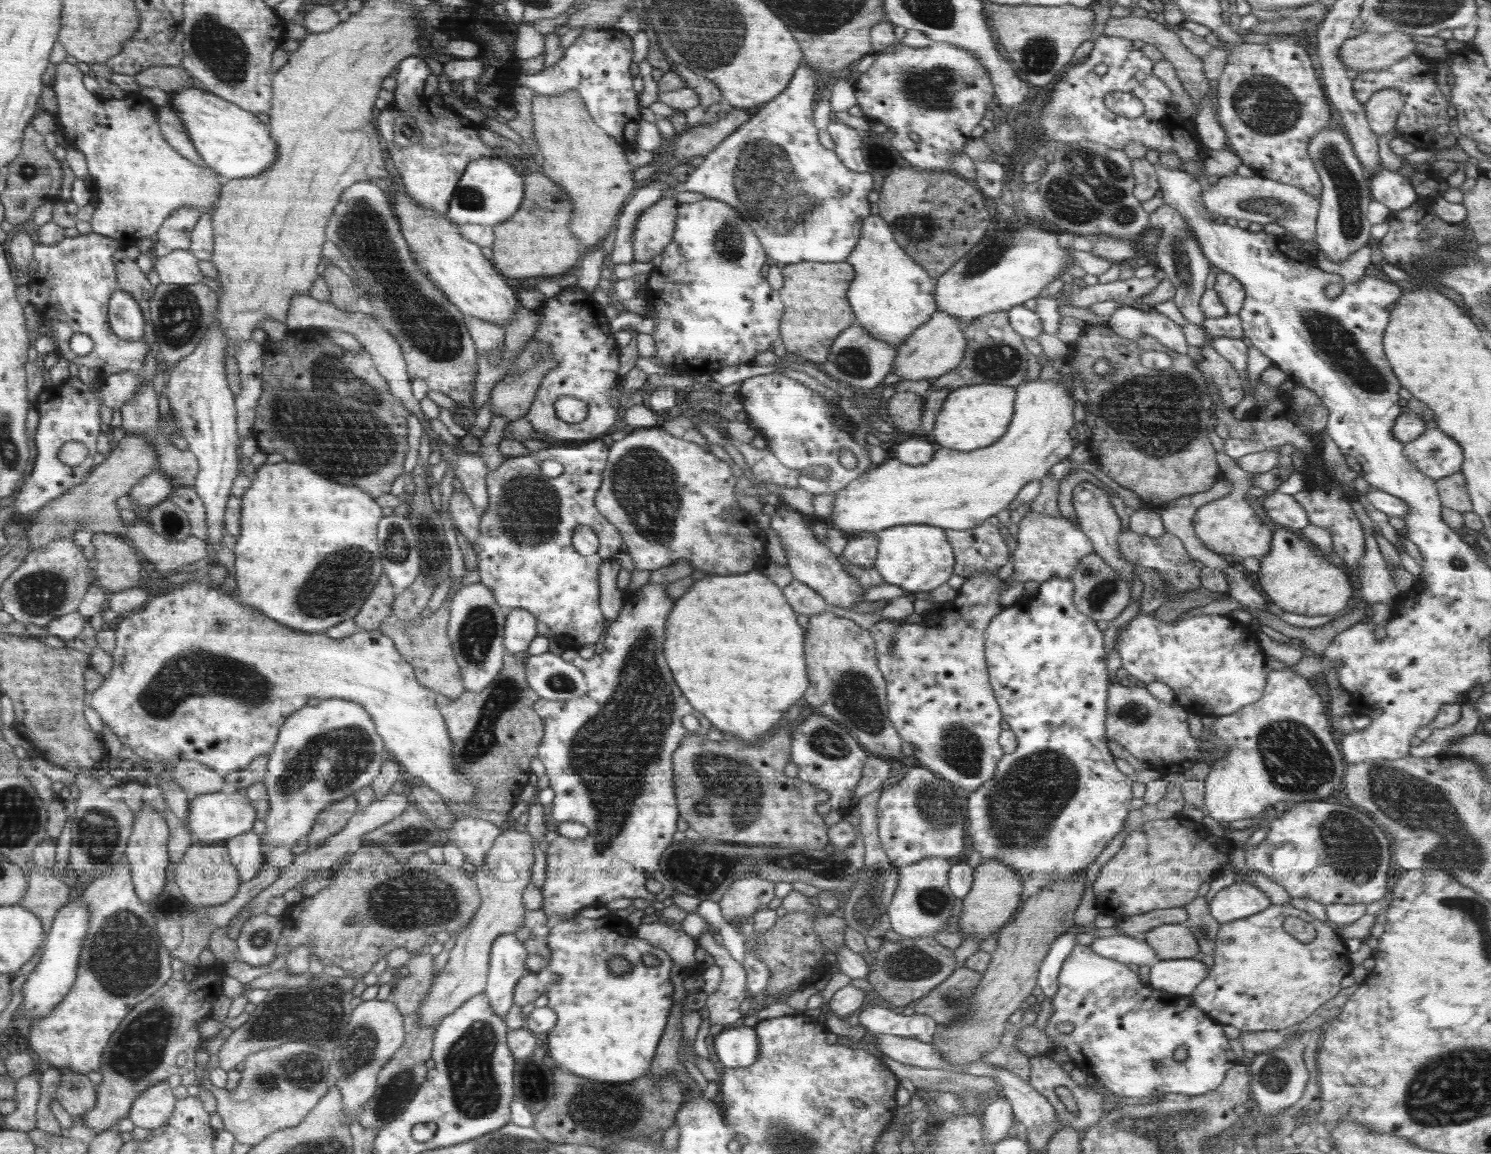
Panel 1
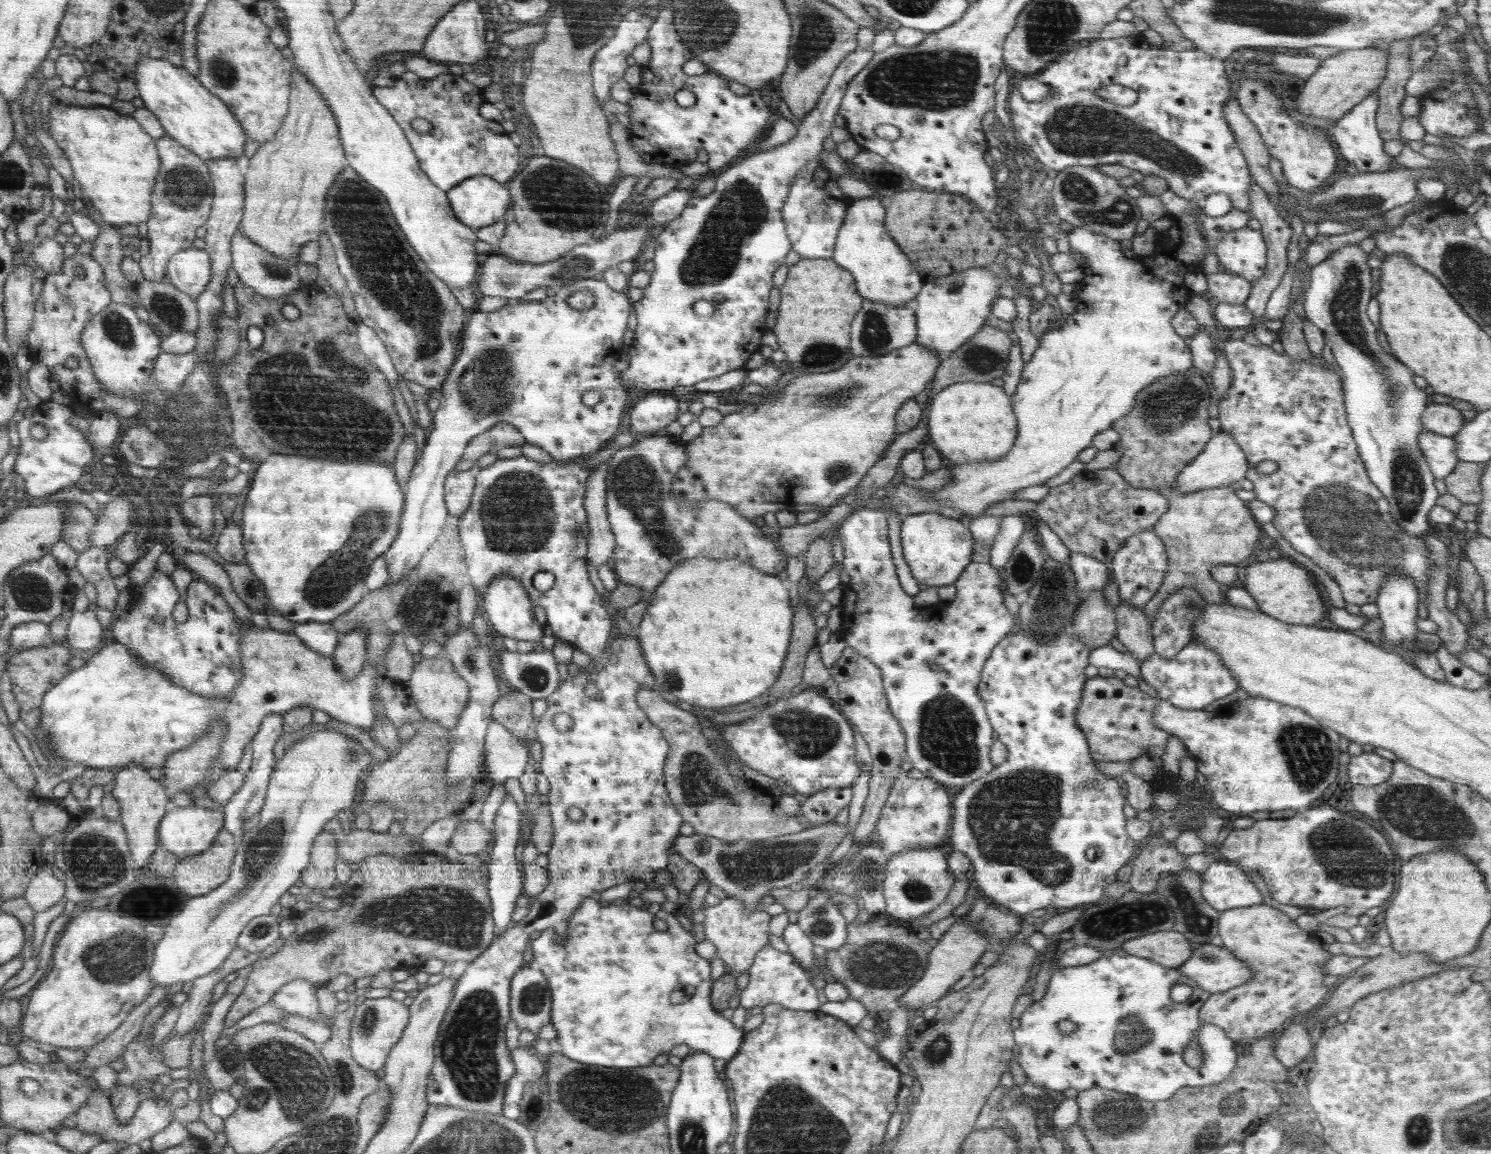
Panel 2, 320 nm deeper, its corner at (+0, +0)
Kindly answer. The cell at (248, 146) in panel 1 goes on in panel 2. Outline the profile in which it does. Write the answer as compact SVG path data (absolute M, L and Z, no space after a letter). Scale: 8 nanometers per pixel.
M141 58L140 65L133 70L133 78L144 106L153 111L161 121L165 134L182 146L189 148L200 158L235 158L243 155L248 140L244 127L236 115L213 92L201 85L201 81L184 67L174 66L166 59Z

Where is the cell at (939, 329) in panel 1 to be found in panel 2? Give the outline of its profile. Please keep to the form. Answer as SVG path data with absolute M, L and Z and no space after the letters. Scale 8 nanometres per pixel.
M914 342L912 345L905 346L904 349L898 349L892 353L886 353L884 356L875 358L875 360L853 357L852 362L848 366L842 366L842 370L820 373L802 373L794 378L790 383L774 398L762 400L760 404L754 405L746 403L740 412L734 412L723 416L722 421L716 426L704 427L702 434L698 438L694 438L688 446L688 461L678 474L672 489L676 493L677 498L694 498L694 502L704 502L705 500L719 500L720 502L728 502L736 507L746 519L760 523L766 512L780 512L780 510L794 511L794 505L797 503L814 504L823 510L827 510L836 504L836 500L840 500L842 496L847 496L850 490L856 488L856 484L865 478L865 474L872 469L874 465L882 458L882 452L886 452L886 448L894 441L896 431L894 430L894 421L897 417L898 409L909 399L914 397L926 388L926 385L935 378L936 370L940 366L942 359L929 348Z

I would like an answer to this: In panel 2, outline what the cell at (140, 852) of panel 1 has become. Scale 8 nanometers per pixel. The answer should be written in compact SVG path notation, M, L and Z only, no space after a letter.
M128 765L118 768L114 775L112 796L118 800L120 814L118 820L127 834L127 843L134 867L138 873L144 870L144 864L152 860L160 844L160 820L164 820L168 796L164 794L164 786L160 786L142 766Z

